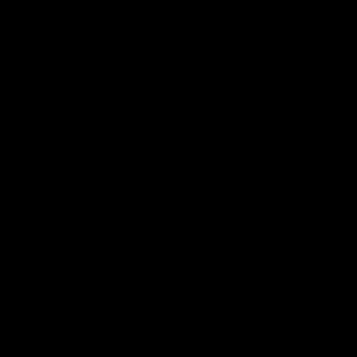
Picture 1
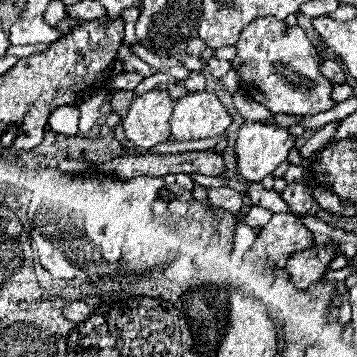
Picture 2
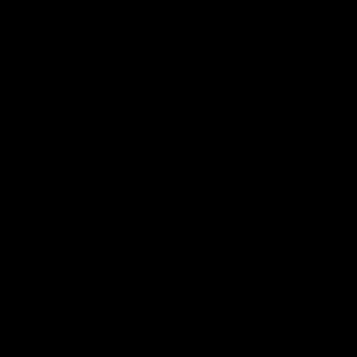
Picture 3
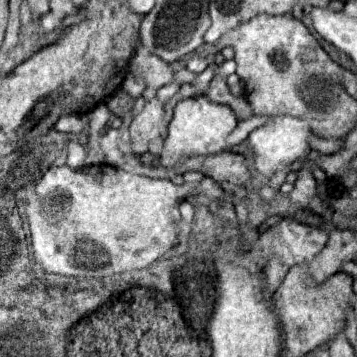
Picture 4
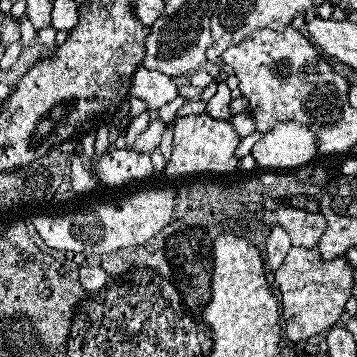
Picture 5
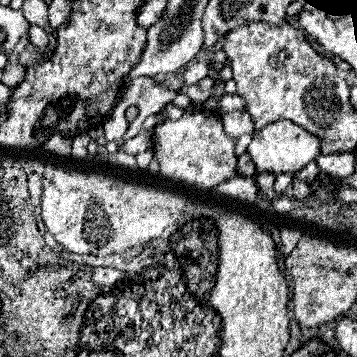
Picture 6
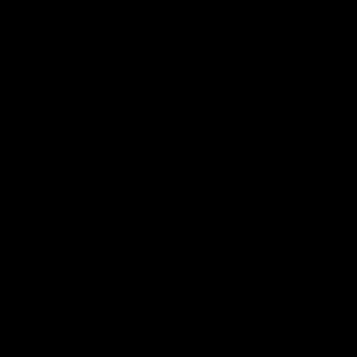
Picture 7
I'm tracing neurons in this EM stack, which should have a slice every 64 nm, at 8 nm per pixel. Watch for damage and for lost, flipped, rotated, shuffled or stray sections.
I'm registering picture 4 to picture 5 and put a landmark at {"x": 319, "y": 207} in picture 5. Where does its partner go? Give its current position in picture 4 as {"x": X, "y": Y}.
{"x": 321, "y": 221}

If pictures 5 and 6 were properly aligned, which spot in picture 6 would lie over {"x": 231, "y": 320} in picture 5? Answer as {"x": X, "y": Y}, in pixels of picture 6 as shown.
{"x": 237, "y": 312}

